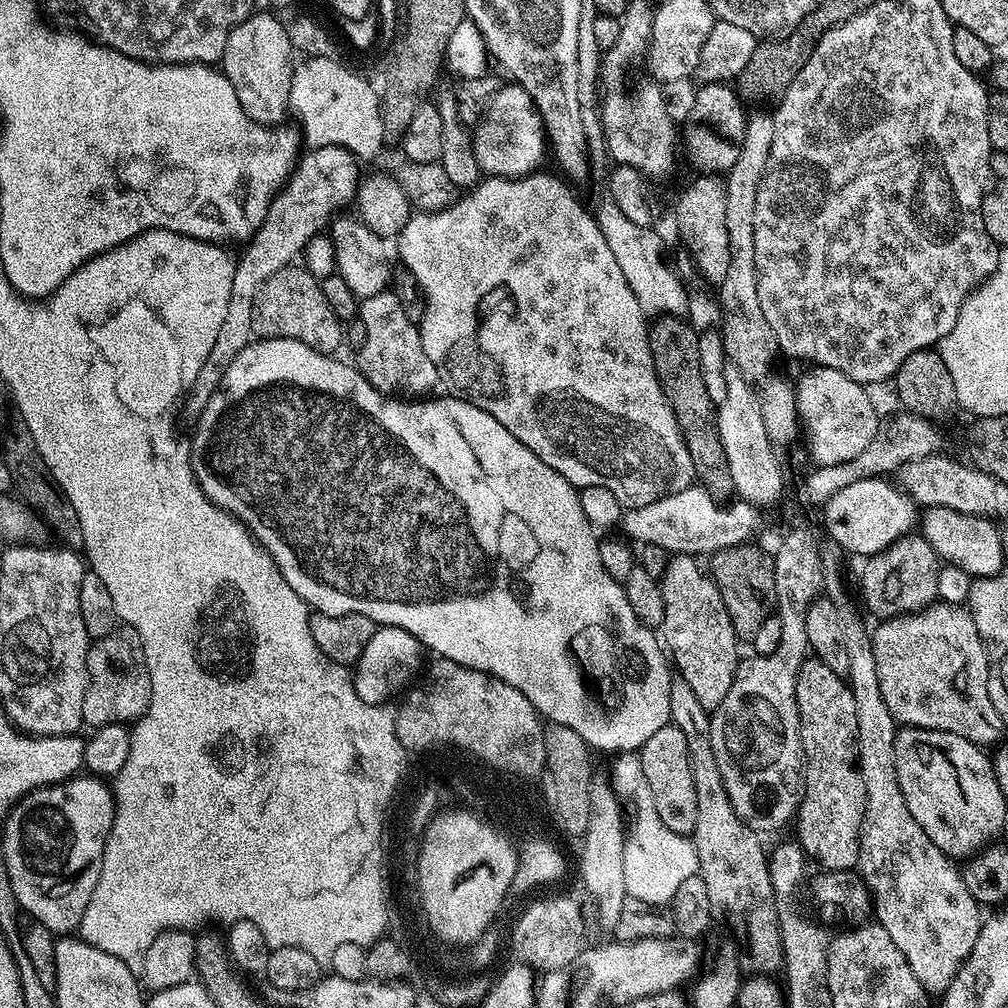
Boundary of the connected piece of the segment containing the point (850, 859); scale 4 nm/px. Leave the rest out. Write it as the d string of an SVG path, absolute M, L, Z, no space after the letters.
M809 658L805 660L804 665L798 670L796 679L796 705L798 706L798 718L800 719L800 750L804 754L804 790L800 798L800 806L796 810L794 825L796 824L795 839L804 850L805 857L817 860L828 872L846 872L857 867L859 862L859 832L863 822L863 812L866 811L867 796L866 786L864 785L860 767L857 764L857 736L858 736L858 714L856 713L856 703L851 687L843 676L834 674L826 662Z

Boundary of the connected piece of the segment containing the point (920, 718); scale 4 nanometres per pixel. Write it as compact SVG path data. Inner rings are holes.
M937 602L908 616L881 620L875 626L870 639L878 682L897 725L949 732L981 746L989 746L1006 732L988 693L988 655L971 612Z

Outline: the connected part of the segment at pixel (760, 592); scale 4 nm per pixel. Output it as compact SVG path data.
M755 544L732 547L711 555L710 575L722 594L723 605L730 614L737 641L750 644L766 618L775 613L776 587L772 556Z

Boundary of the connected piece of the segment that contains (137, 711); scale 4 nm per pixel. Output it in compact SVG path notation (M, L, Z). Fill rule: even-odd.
M117 630L101 640L91 641L88 650L88 689L82 702L84 724L90 726L89 729L95 730L107 724L127 725L139 720L148 711L151 693L144 645L135 632Z

